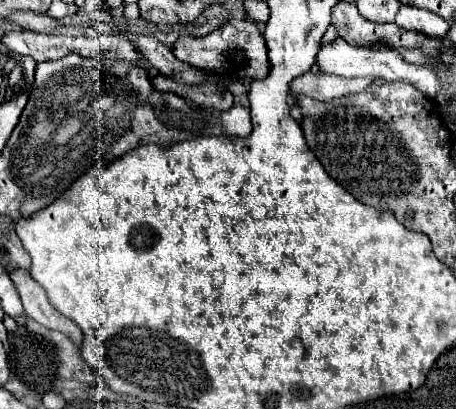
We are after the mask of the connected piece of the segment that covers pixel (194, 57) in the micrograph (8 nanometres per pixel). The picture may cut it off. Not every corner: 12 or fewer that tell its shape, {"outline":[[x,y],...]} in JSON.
{"outline":[[231,19],[171,49],[203,73],[229,67],[243,83],[269,71],[257,25]]}

